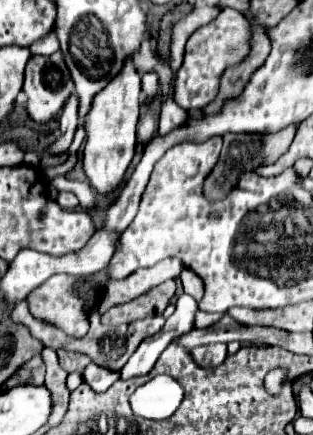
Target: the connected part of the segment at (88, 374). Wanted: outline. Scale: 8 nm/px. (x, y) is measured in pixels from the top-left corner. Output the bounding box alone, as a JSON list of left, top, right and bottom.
[82,364,120,392]

